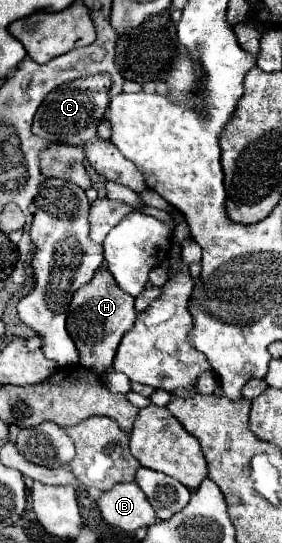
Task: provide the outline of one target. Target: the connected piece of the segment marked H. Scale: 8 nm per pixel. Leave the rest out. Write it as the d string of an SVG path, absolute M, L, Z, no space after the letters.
M98 269L96 275L86 285L82 285L82 289L78 289L70 301L68 333L80 351L80 363L100 375L112 371L120 339L134 327L134 321L134 297L118 289L118 283L114 283L114 277L108 269Z

